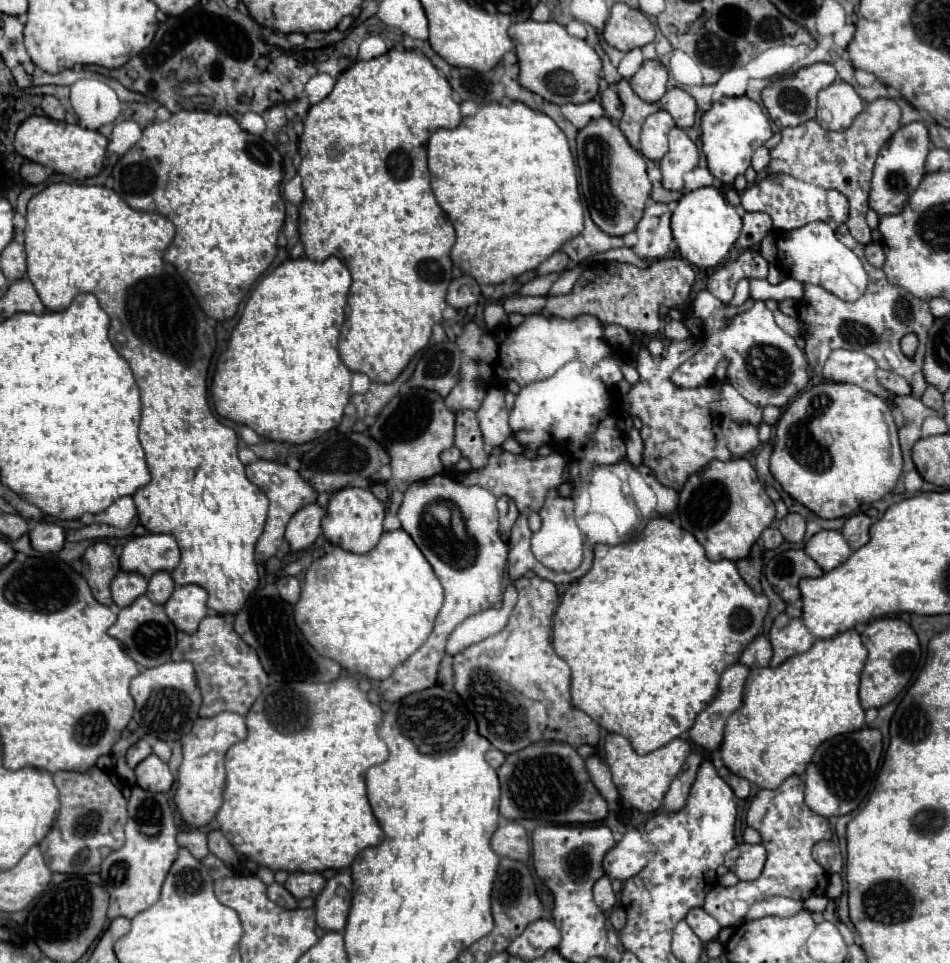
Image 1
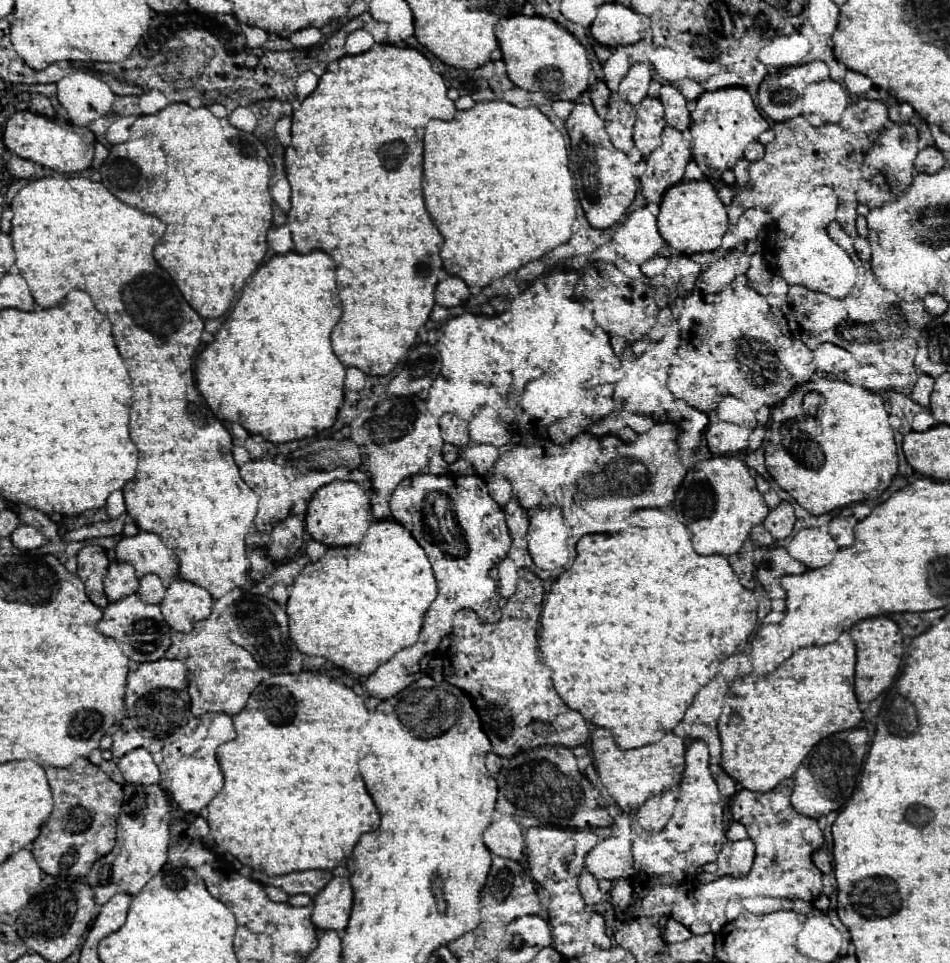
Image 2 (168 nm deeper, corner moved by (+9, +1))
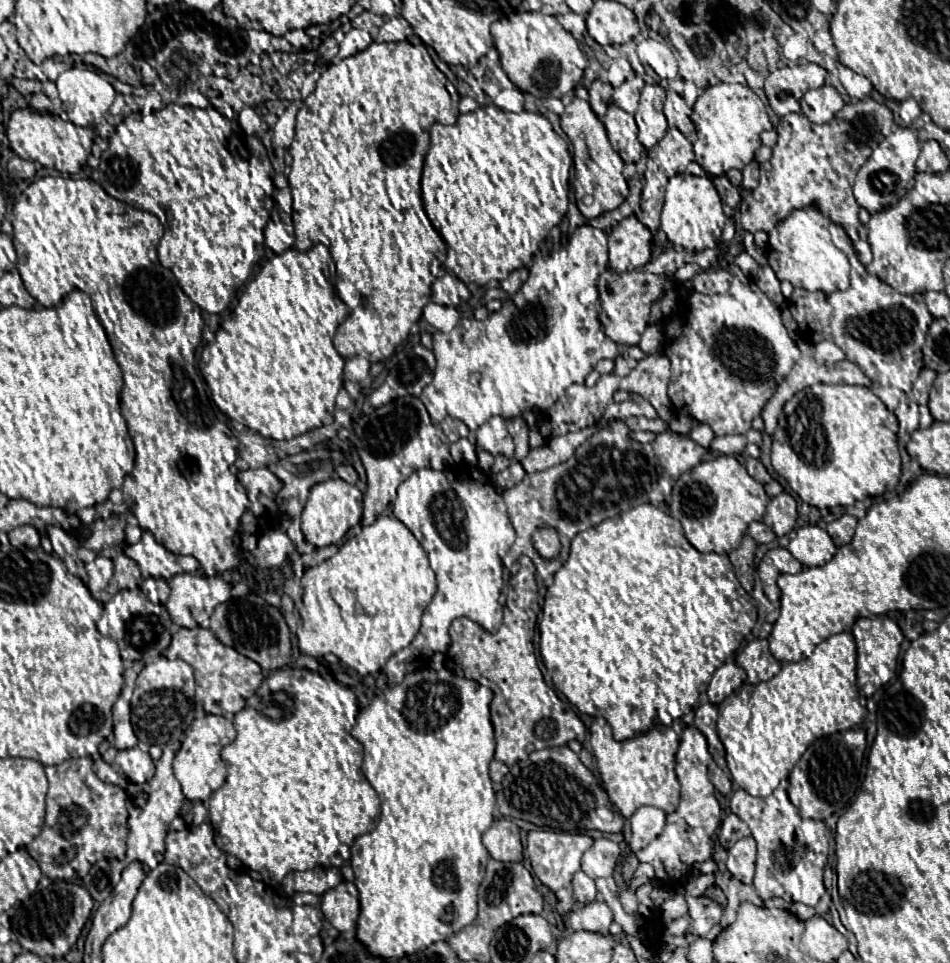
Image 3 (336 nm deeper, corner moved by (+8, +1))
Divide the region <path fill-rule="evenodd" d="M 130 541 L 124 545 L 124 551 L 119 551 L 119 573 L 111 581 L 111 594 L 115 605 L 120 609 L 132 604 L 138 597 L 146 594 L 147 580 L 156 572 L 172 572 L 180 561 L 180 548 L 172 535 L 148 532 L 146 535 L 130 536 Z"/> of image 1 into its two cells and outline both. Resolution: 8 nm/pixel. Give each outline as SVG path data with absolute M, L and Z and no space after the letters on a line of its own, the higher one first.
M148 532L146 535L130 536L130 541L124 545L124 551L119 551L119 569L125 573L139 573L139 576L150 579L156 572L172 572L180 561L180 548L172 535Z
M119 571L111 581L111 594L115 605L120 609L132 604L138 597L146 594L147 579L139 573Z

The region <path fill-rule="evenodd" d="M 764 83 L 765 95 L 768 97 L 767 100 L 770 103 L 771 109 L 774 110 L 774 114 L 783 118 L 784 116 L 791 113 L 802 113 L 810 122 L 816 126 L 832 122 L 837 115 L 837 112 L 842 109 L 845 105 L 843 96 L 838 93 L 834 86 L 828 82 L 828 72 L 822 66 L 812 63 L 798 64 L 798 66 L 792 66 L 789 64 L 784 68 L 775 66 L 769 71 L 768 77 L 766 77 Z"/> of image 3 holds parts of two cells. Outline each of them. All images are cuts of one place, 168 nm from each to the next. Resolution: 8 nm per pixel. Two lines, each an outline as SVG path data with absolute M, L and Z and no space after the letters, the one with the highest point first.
M812 63L798 64L798 66L792 66L789 64L784 68L775 66L769 71L768 77L766 77L764 83L765 95L770 103L771 109L774 110L774 114L783 118L791 113L801 113L800 100L806 91L810 89L821 88L828 82L828 72L822 66Z
M829 82L821 88L810 89L800 100L801 113L816 126L832 122L845 105L843 96Z

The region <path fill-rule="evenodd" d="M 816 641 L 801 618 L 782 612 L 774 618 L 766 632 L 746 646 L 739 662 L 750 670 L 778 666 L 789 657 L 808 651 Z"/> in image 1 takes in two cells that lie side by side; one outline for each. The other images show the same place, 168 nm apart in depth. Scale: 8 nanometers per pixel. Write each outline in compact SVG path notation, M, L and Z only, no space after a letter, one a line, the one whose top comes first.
M785 612L774 618L766 634L773 648L771 667L782 664L793 655L808 651L817 641L801 618L790 617Z
M766 632L756 636L755 639L746 646L739 662L746 665L750 670L755 667L768 667L770 666L773 657L772 643Z

